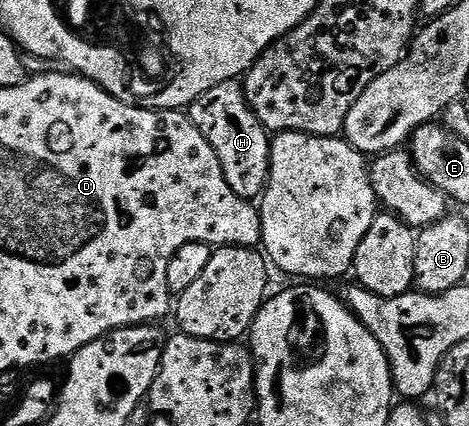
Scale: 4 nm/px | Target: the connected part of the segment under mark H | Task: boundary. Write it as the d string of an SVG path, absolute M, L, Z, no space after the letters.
M236 80L214 84L210 92L202 92L202 96L198 96L198 100L187 107L186 113L198 132L206 136L210 148L214 148L218 164L222 164L222 176L226 176L226 184L230 184L233 192L242 199L259 199L268 186L272 138L256 113L249 109L243 85Z

